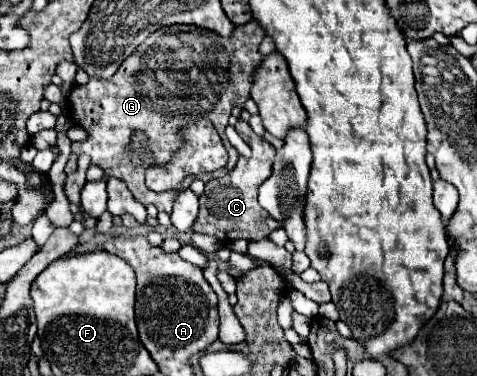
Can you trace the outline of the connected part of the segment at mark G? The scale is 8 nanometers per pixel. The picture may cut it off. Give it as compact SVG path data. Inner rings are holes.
M257 21L235 27L233 37L229 39L195 25L159 27L119 67L119 73L115 73L111 81L99 81L99 77L91 77L87 85L73 87L69 95L73 121L89 133L87 141L73 143L73 153L87 153L91 163L99 165L105 175L121 179L131 195L137 197L143 205L153 203L159 211L171 213L179 187L155 193L143 183L143 171L139 169L171 157L171 153L179 149L175 129L191 117L207 117L217 125L229 155L226 171L235 167L239 153L228 141L225 129L231 117L231 109L235 105L243 105L249 99L251 75L261 63L259 43L263 37L265 31ZM135 131L143 131L147 137L147 157L139 157L131 151L131 137Z

